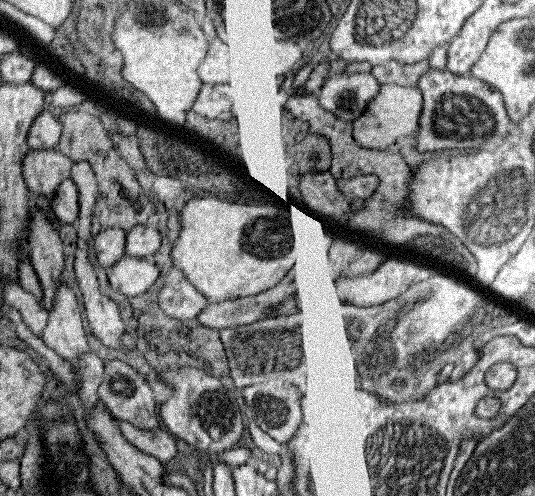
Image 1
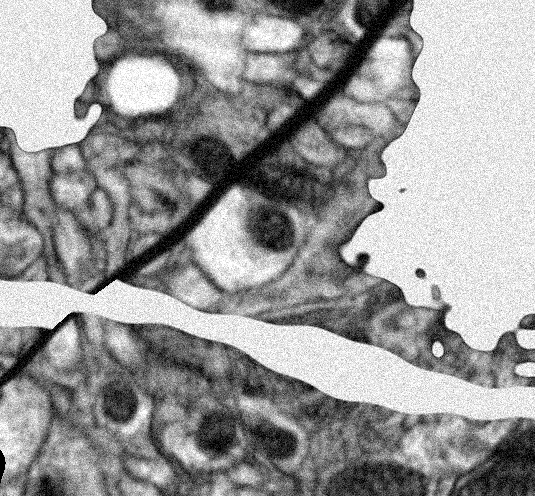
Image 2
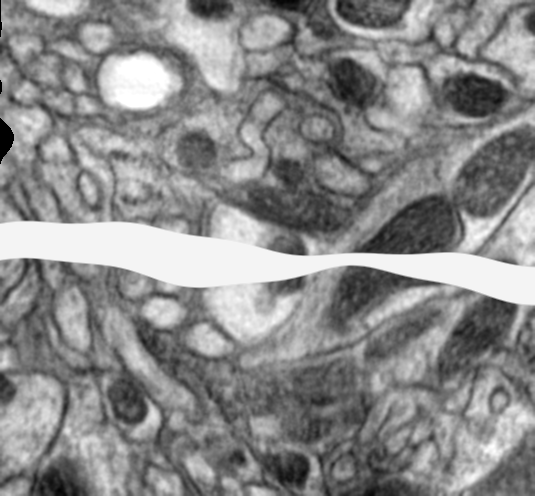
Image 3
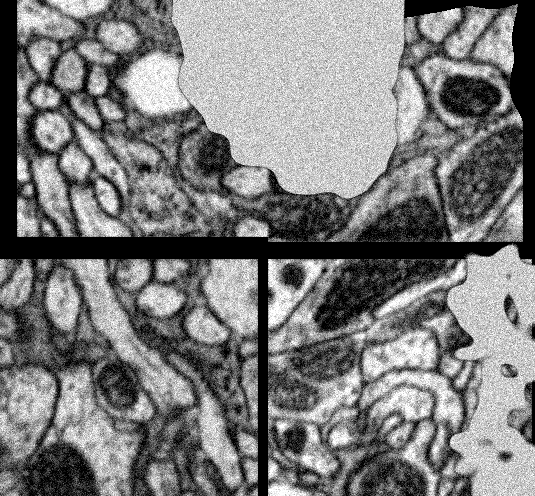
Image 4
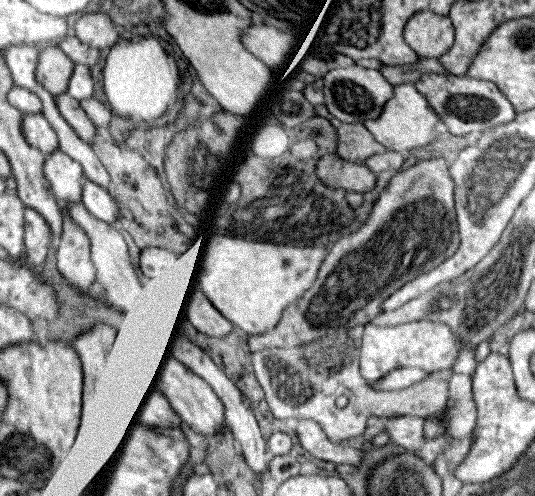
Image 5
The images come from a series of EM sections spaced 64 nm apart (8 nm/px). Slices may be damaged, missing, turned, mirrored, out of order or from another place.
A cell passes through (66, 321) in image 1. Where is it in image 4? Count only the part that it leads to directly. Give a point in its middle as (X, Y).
(63, 300)

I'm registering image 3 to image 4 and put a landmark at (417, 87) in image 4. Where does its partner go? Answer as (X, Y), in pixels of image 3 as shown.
(429, 87)

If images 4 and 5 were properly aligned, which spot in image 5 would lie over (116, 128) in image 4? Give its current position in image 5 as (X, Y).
(97, 130)

